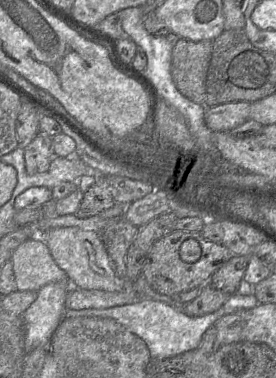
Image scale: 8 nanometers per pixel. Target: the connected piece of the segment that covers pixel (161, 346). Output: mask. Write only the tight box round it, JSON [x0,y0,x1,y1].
[64,298,223,359]

